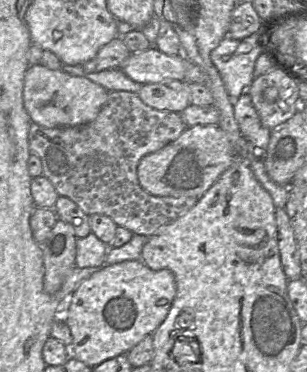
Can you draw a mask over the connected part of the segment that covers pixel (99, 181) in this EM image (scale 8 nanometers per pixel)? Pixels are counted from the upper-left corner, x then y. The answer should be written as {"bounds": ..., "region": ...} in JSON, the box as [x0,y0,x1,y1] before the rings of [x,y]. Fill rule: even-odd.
{"bounds":[29,91,198,236],"region":[[[110,91],[97,117],[87,124],[47,128],[32,122],[29,129],[29,148],[31,154],[40,158],[42,175],[50,180],[59,196],[70,198],[88,216],[106,215],[117,226],[125,227],[133,234],[152,236],[187,213],[198,199],[189,196],[161,197],[149,194],[139,183],[137,167],[141,158],[176,140],[186,128],[179,113],[149,107],[133,92]]]}

